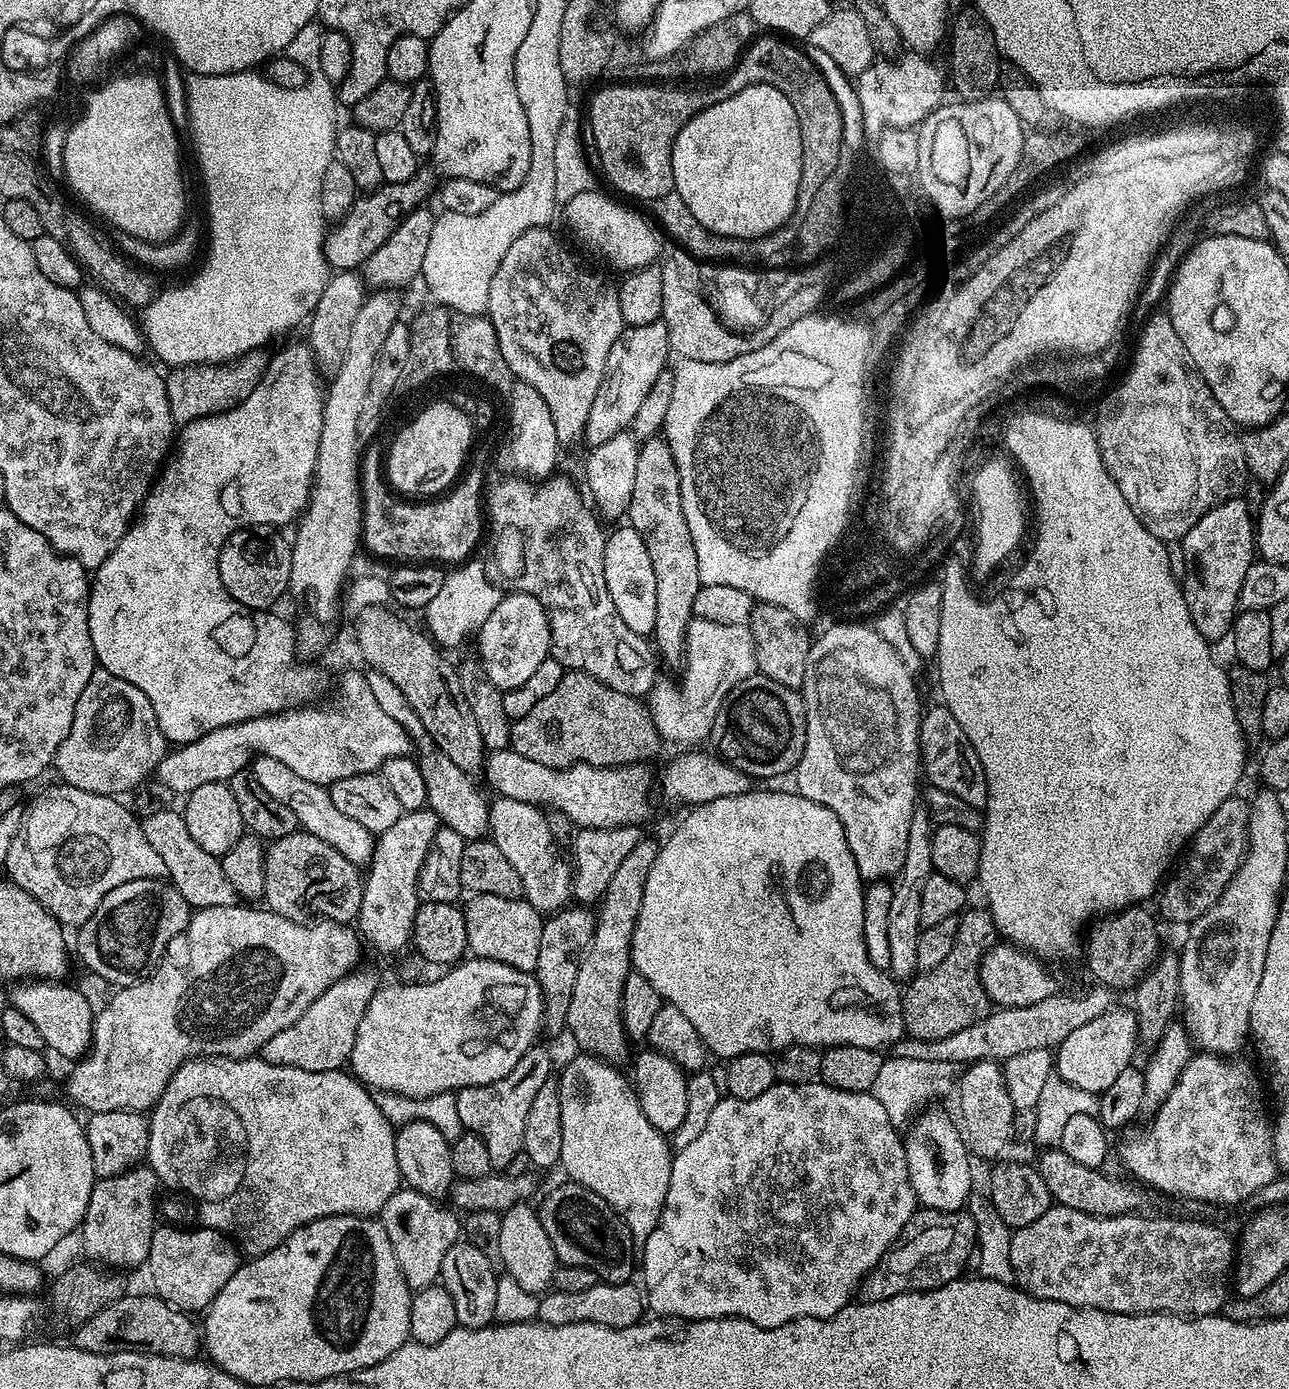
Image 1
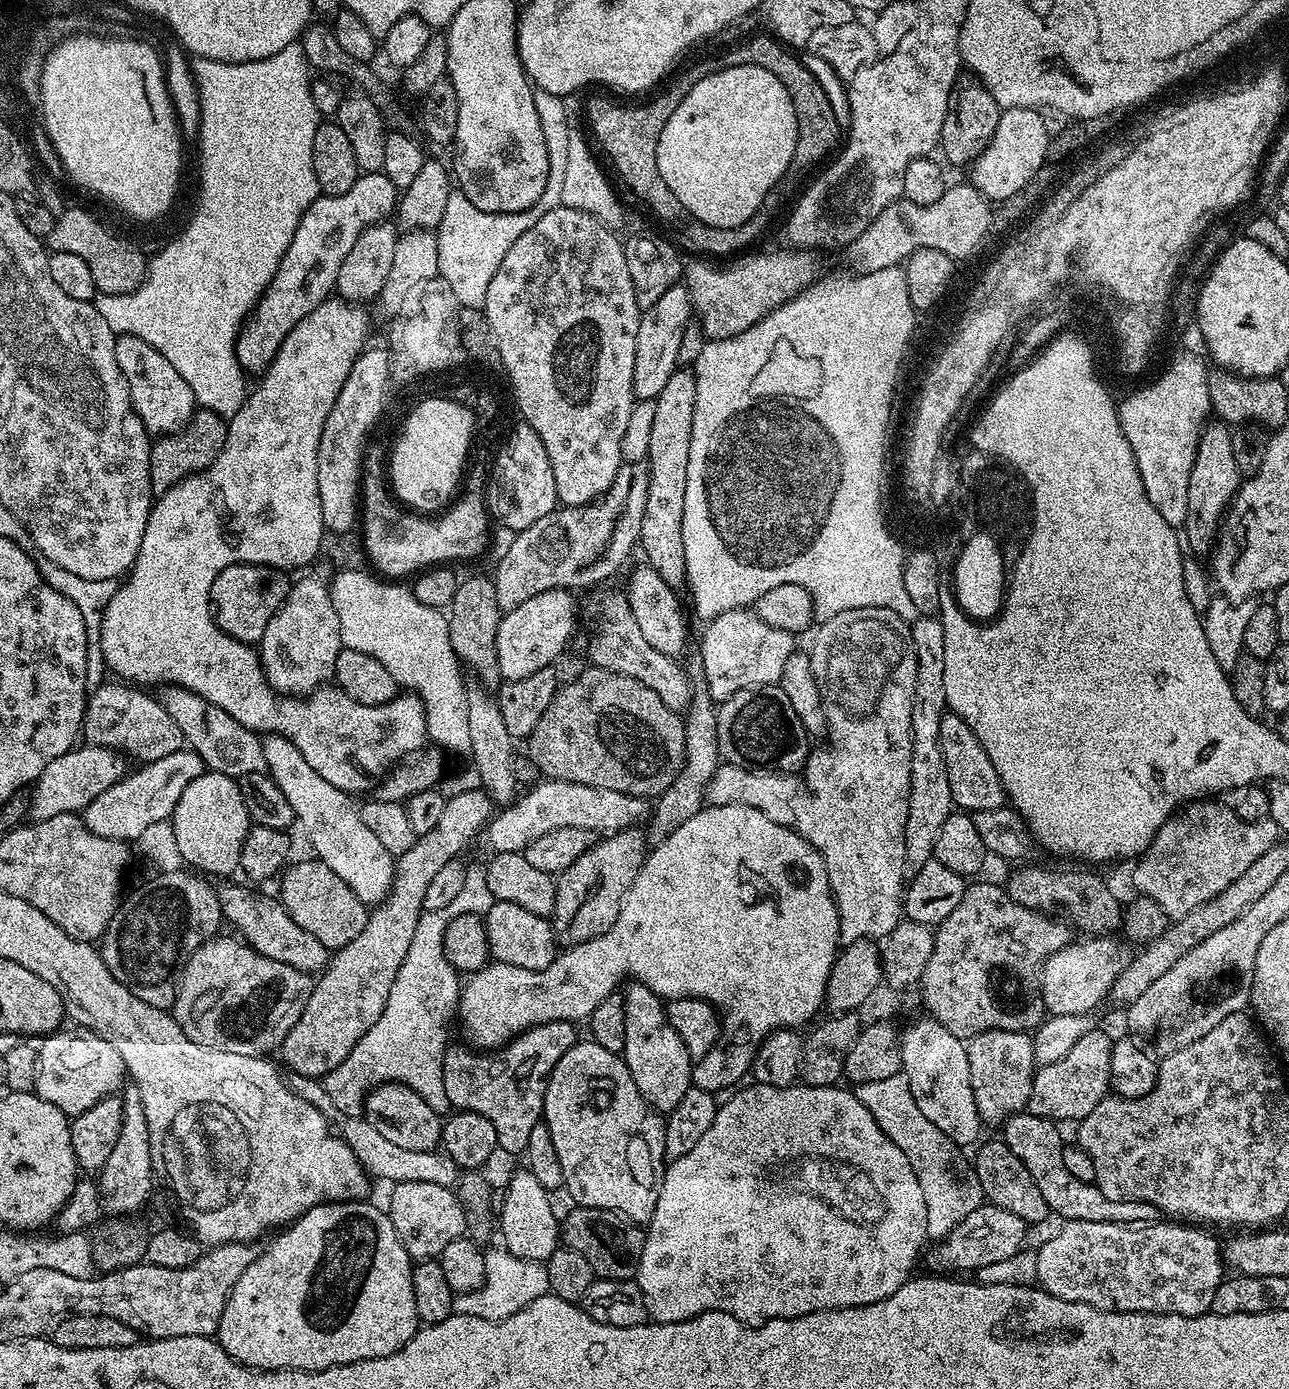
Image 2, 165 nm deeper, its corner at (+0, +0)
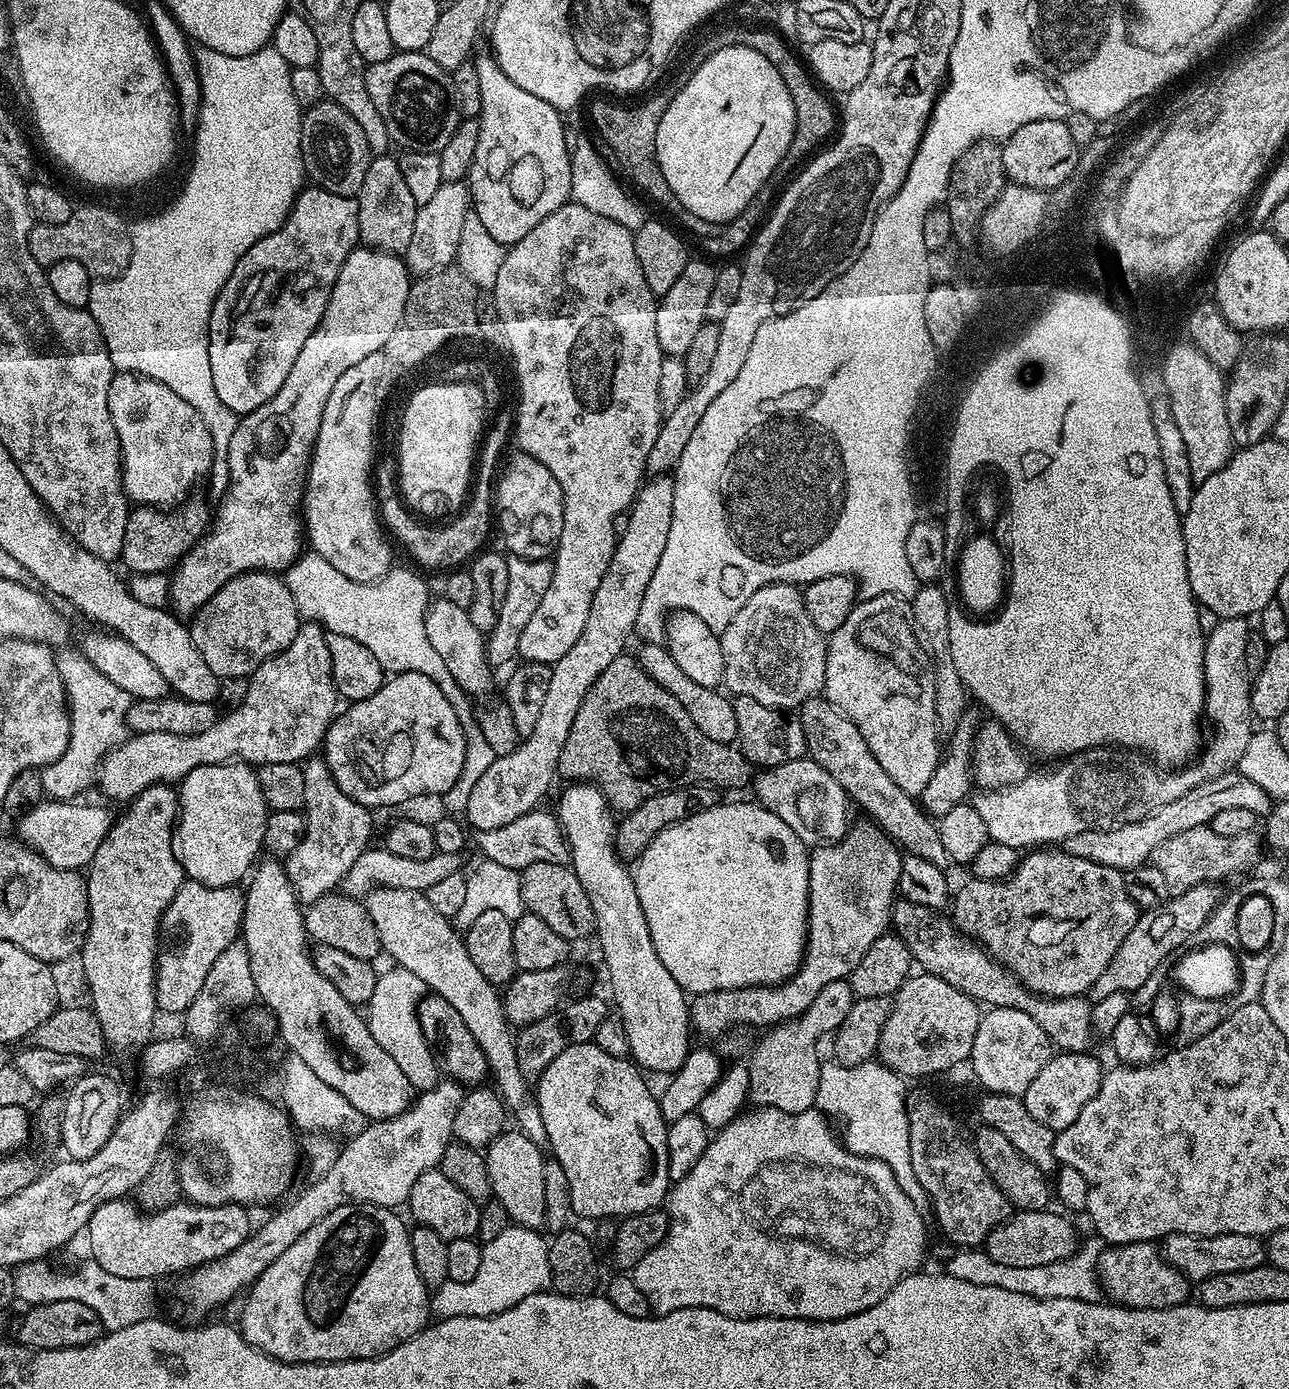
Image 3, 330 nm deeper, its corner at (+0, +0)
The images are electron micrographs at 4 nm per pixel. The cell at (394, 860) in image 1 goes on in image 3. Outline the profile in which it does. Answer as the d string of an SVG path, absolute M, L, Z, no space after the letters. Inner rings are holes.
M656 474L640 485L636 501L626 513L614 558L610 560L610 566L602 576L598 590L594 592L594 602L590 602L590 618L586 618L586 627L582 629L578 642L574 642L574 646L570 646L570 650L566 650L566 654L562 654L562 658L558 658L558 662L552 665L550 687L546 690L546 698L534 731L516 747L514 754L498 756L494 762L490 762L486 774L482 774L474 790L470 790L463 815L468 816L467 823L472 823L477 833L498 830L498 826L506 826L506 822L522 818L522 814L533 811L539 805L536 803L551 790L552 779L558 776L558 758L562 758L562 746L566 746L566 738L570 734L570 726L574 726L574 714L578 714L582 698L586 698L590 686L598 682L598 674L602 674L602 670L606 670L606 666L610 666L610 662L614 662L614 658L625 651L624 643L633 639L638 610L642 606L642 598L646 598L646 586L650 586L650 578L654 578L654 570L658 570L658 561L662 559L662 550L666 550L666 538L670 538L670 522L674 522L674 479L668 474Z

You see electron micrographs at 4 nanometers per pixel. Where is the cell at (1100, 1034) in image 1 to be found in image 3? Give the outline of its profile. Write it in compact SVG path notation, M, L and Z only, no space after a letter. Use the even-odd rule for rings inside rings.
M1061 1051L1053 1055L1052 1059L1046 1062L1046 1066L1042 1066L1038 1078L1030 1082L1030 1090L1026 1090L1022 1099L1026 1110L1030 1110L1032 1117L1038 1118L1042 1126L1050 1126L1054 1130L1070 1126L1076 1121L1078 1114L1082 1114L1086 1102L1090 1102L1090 1098L1098 1094L1106 1068L1105 1065L1100 1065L1092 1055L1091 1051Z

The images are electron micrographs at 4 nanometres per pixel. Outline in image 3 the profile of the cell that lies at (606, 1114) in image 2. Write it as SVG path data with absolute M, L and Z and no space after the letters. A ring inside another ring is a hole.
M589 1042L586 1044L569 1044L566 1050L562 1050L562 1054L558 1054L558 1058L554 1058L554 1062L550 1062L550 1066L546 1066L546 1070L540 1073L535 1081L534 1099L542 1114L542 1122L546 1126L547 1147L552 1148L551 1155L558 1162L558 1166L562 1166L562 1171L566 1173L566 1182L570 1182L570 1202L572 1203L572 1211L577 1217L585 1216L588 1220L604 1220L607 1216L623 1218L639 1212L649 1212L650 1209L660 1208L665 1203L670 1191L668 1147L666 1146L668 1124L660 1109L657 1093L655 1091L652 1093L648 1089L647 1082L640 1075L642 1075L641 1069L631 1059L606 1054L606 1050L602 1050L594 1042Z

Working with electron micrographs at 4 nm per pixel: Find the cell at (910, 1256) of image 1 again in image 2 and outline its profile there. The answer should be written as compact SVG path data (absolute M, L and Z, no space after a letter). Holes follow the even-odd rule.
M987 1202L975 1208L954 1230L950 1230L943 1240L939 1241L940 1264L944 1268L969 1268L975 1270L982 1266L991 1266L994 1262L1006 1262L1024 1247L1024 1235L1030 1232L1029 1225L1024 1223L1018 1214L1010 1214L1010 1210L1002 1210Z

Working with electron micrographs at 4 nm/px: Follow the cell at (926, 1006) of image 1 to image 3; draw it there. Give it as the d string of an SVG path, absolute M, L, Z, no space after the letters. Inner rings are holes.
M1032 850L1005 880L968 878L957 892L955 889L950 915L964 935L979 940L1029 990L1039 996L1059 998L1085 995L1102 978L1127 935L1134 930L1138 909L1128 893L1125 873L1117 868L1090 862L1090 858L1078 858L1066 850Z

